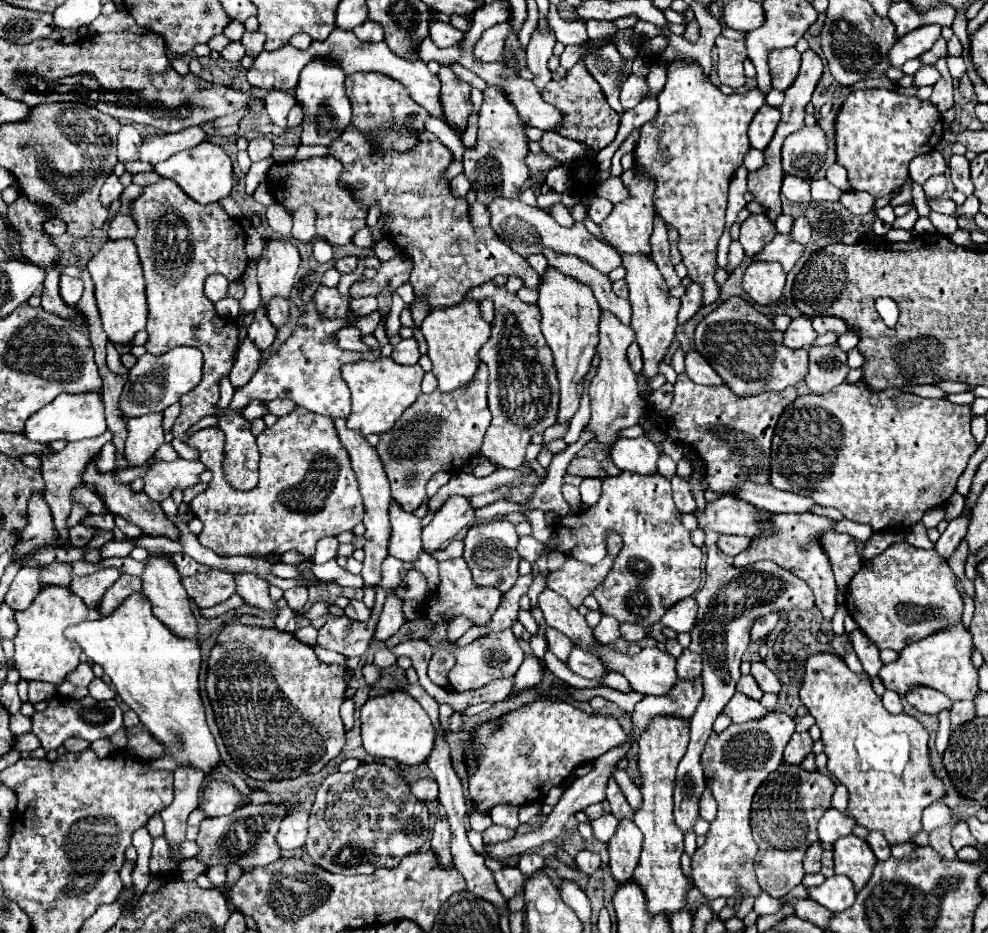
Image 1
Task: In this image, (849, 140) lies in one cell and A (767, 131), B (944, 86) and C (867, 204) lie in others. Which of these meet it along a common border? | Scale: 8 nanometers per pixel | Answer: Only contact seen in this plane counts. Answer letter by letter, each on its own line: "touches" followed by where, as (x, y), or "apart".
A: apart
B: touches (935, 106)
C: touches (864, 191)

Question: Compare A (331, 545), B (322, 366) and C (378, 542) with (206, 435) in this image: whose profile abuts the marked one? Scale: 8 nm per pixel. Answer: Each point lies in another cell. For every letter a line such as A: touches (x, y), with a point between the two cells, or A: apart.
A: touches (319, 540)
B: touches (315, 412)
C: touches (351, 468)

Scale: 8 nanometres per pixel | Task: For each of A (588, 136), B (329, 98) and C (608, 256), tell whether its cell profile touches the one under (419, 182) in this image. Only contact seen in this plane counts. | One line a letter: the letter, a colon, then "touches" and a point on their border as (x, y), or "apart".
A: apart
B: touches (339, 135)
C: touches (505, 242)

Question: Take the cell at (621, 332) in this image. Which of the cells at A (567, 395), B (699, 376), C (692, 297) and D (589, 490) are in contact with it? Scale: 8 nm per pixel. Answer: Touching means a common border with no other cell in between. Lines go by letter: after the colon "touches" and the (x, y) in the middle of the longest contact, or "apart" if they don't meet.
A: touches (598, 334)
B: apart
C: apart
D: apart

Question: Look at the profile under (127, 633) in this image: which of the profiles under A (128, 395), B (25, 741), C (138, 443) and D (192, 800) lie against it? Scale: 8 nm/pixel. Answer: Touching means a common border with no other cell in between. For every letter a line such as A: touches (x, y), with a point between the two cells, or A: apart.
A: apart
B: apart
C: apart
D: touches (193, 768)

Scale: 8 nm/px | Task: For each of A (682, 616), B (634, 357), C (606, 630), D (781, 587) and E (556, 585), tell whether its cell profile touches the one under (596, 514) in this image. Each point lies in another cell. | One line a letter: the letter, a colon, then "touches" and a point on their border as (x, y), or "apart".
A: touches (675, 604)
B: apart
C: touches (611, 616)
D: touches (703, 573)
E: touches (603, 557)

